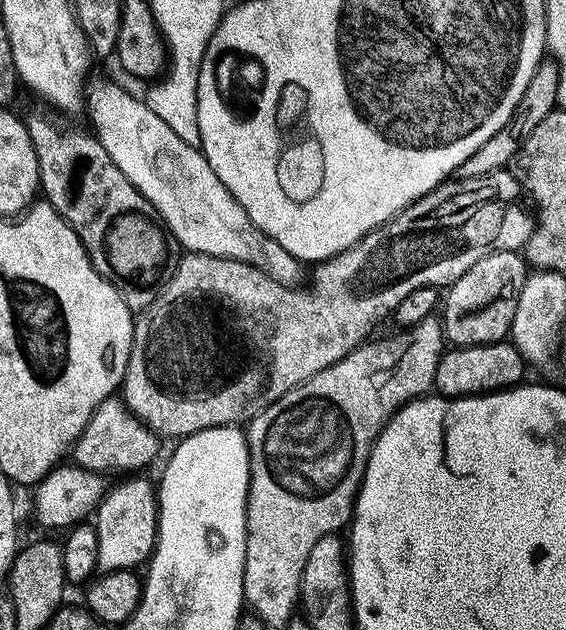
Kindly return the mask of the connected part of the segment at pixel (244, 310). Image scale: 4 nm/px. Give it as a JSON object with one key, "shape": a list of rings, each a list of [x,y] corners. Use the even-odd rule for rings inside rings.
{"shape":[[[508,168],[500,169],[487,175],[479,175],[471,179],[446,179],[436,185],[430,193],[423,195],[418,201],[412,201],[401,213],[395,214],[390,221],[380,225],[378,229],[371,232],[362,240],[357,241],[347,251],[339,255],[329,257],[325,261],[314,264],[313,285],[317,293],[308,293],[302,287],[290,287],[271,279],[263,271],[251,267],[247,263],[239,263],[235,259],[223,259],[215,255],[203,255],[202,253],[186,252],[177,262],[177,269],[171,275],[171,279],[162,287],[157,294],[157,299],[150,303],[147,308],[136,314],[133,323],[133,342],[129,352],[129,362],[125,368],[125,379],[123,382],[123,400],[125,406],[132,411],[144,425],[148,425],[154,433],[162,438],[175,437],[182,439],[191,436],[195,432],[203,431],[205,428],[219,428],[221,426],[240,426],[257,416],[262,409],[266,409],[275,399],[279,399],[287,391],[295,386],[302,385],[307,379],[311,379],[319,371],[339,363],[339,359],[350,356],[353,348],[360,346],[363,337],[357,332],[361,325],[368,321],[377,321],[384,313],[392,314],[407,299],[407,295],[418,290],[419,287],[431,286],[441,289],[452,285],[467,269],[483,259],[484,256],[493,252],[513,250],[524,250],[525,244],[531,239],[535,224],[535,213],[527,200],[527,194],[521,185],[514,179]],[[369,277],[395,277],[391,281],[392,289],[373,289],[365,287]]]}

